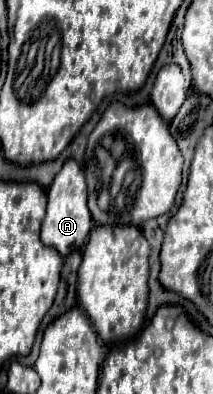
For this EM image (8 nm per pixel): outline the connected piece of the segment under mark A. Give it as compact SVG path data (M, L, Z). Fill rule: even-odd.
M68 160L62 170L56 174L52 186L48 188L48 208L42 222L42 242L46 246L56 248L62 256L68 256L74 250L80 250L84 242L88 240L88 234L94 226L90 210L88 210L88 196L86 196L86 178L82 168L76 164L76 160Z

